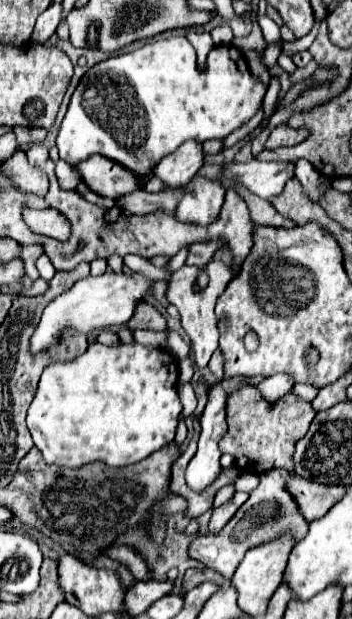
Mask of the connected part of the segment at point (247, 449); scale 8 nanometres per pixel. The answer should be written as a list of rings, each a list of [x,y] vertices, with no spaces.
[[[241,387],[227,399],[227,423],[229,431],[221,439],[219,449],[221,453],[229,453],[235,459],[235,465],[243,473],[265,473],[269,469],[285,467],[287,471],[295,473],[293,453],[295,443],[307,433],[311,419],[317,411],[311,407],[309,401],[299,399],[295,393],[281,397],[279,401],[271,403],[263,399],[259,389],[255,387]]]

